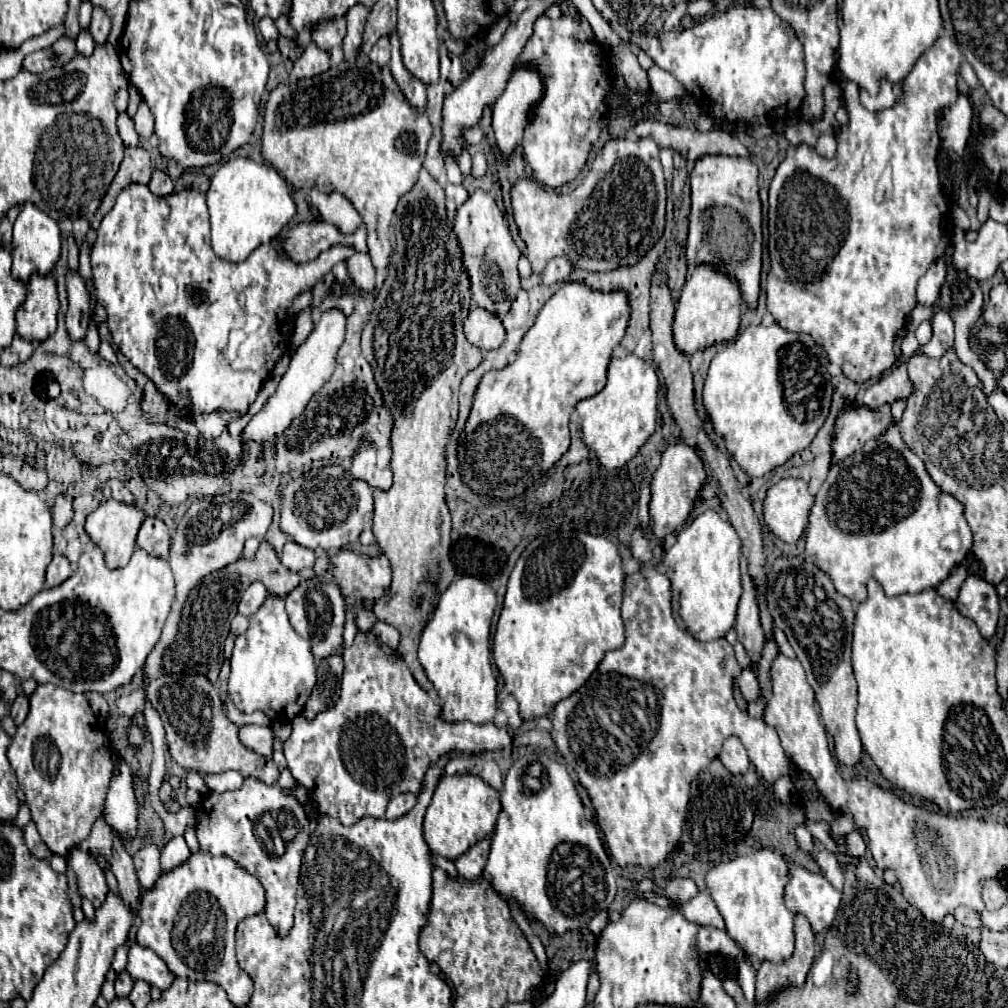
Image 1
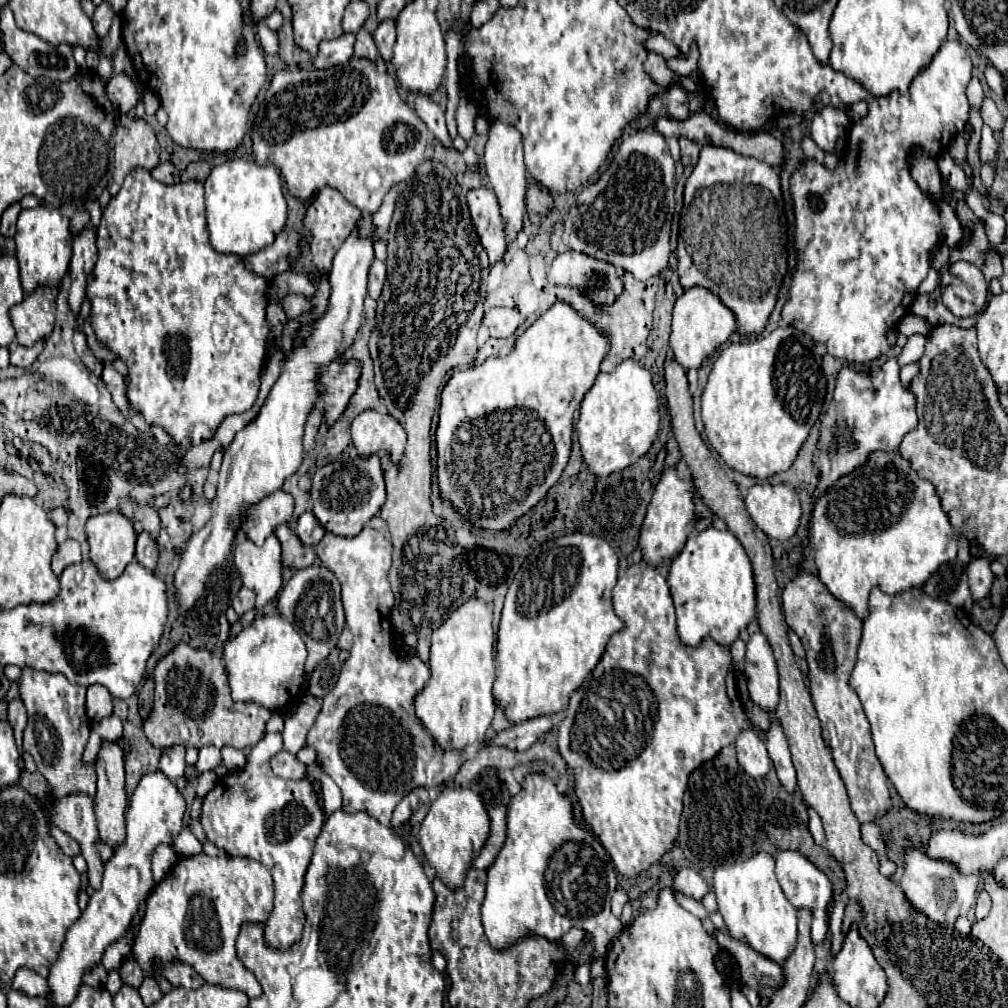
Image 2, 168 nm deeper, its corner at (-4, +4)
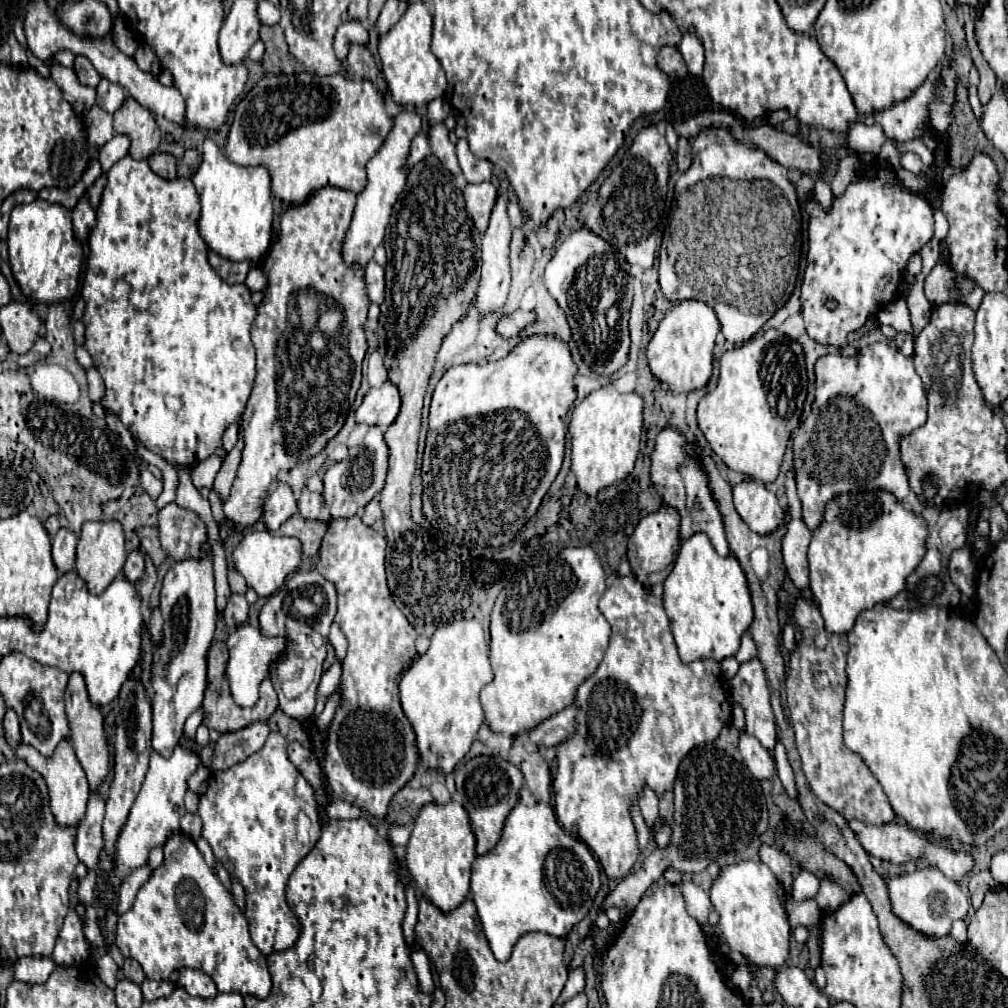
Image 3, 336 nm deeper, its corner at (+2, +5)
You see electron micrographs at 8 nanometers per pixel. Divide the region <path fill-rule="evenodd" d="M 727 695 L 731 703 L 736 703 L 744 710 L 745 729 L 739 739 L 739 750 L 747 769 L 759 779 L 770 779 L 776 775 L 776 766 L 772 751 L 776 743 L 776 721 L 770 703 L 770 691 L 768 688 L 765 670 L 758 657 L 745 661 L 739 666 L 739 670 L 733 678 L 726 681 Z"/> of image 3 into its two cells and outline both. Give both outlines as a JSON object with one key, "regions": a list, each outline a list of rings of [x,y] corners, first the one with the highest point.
{"regions":[[[[758,657],[745,661],[739,666],[739,670],[733,678],[726,681],[727,695],[731,703],[736,703],[744,710],[745,729],[744,734],[754,736],[769,751],[775,749],[776,721],[770,703],[770,691],[768,688],[765,670]]],[[[742,733],[739,739],[739,750],[747,769],[759,779],[770,779],[776,775],[776,766],[772,751],[761,745],[754,736]]]]}

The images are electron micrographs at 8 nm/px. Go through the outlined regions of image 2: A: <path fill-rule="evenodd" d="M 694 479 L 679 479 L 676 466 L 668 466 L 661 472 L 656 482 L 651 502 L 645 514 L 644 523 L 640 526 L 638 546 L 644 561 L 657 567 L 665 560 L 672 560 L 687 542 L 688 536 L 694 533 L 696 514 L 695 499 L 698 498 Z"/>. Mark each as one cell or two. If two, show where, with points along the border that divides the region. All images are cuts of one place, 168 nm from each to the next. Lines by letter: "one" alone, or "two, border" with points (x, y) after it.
A: one

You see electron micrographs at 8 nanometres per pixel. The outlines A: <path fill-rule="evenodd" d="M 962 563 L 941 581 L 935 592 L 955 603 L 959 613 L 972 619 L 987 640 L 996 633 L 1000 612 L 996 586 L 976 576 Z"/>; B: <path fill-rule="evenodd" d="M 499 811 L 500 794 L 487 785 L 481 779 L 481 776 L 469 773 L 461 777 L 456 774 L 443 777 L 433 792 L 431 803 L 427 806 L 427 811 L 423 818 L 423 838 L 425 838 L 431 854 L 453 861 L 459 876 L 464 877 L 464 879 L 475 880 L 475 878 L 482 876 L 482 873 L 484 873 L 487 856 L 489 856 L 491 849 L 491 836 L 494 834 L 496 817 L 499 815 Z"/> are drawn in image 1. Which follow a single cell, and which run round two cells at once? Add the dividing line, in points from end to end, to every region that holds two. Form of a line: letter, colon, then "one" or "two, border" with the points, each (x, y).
A: two, border (970, 572), (960, 584), (959, 592), (954, 602)
B: two, border (490, 837), (478, 840), (453, 861)

